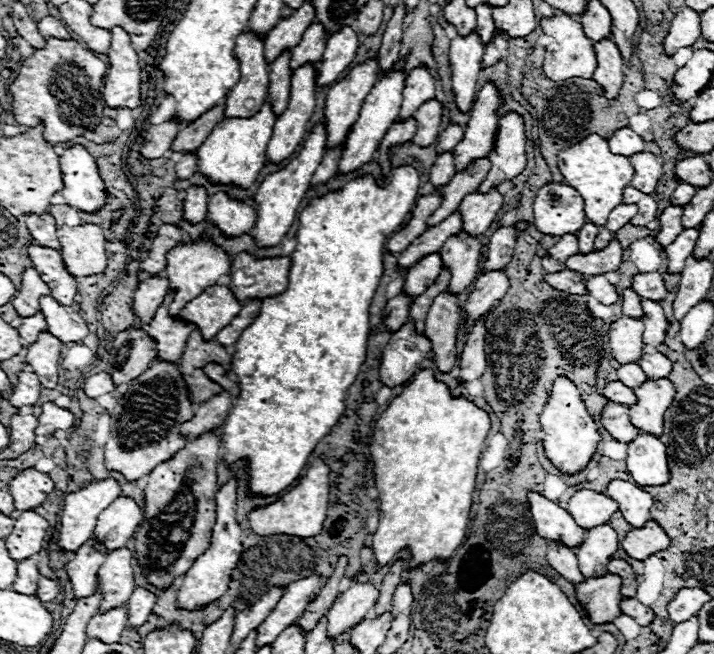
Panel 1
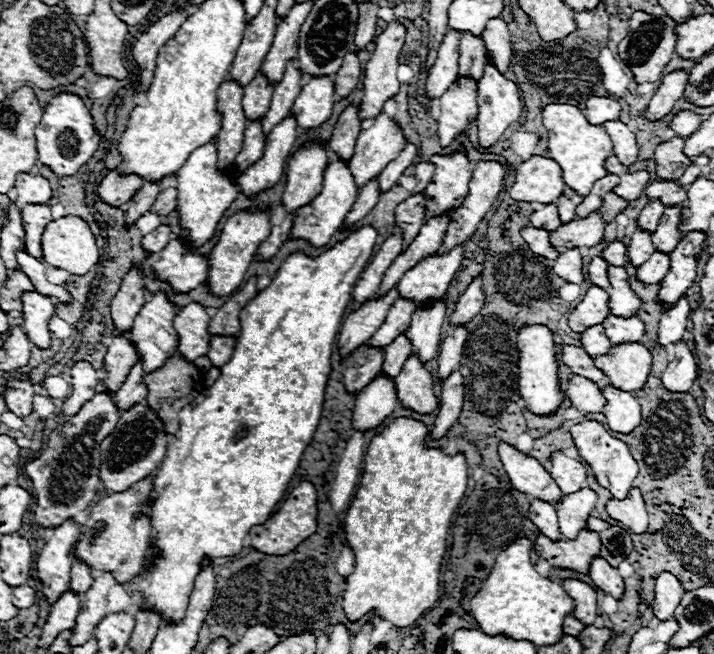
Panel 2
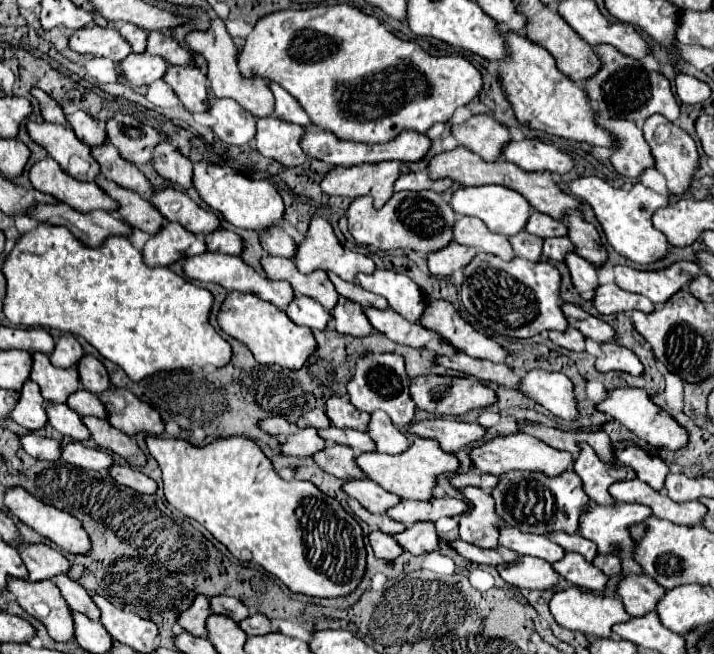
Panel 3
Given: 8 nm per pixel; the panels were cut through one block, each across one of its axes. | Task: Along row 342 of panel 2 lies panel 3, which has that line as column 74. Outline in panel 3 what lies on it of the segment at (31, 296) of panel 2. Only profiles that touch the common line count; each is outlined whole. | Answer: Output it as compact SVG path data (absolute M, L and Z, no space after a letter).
M86 26L76 30L70 38L70 48L78 54L94 54L104 56L114 62L122 62L130 52L130 44L116 28L102 28L102 26Z

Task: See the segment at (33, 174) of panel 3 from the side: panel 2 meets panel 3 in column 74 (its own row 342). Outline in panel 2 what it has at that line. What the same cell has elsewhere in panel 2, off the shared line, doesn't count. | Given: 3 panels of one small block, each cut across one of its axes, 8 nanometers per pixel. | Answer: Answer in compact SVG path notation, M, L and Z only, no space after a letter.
M188 304L184 306L176 318L174 328L180 336L178 342L178 354L182 354L188 362L194 362L196 358L204 356L210 348L210 334L208 334L210 314L202 304Z

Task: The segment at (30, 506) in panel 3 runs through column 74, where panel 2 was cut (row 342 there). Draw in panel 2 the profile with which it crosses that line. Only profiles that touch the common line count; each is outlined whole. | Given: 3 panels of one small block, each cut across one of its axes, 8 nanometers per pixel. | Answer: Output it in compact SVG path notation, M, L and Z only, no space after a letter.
M546 326L522 328L518 334L518 352L520 352L520 358L518 358L520 382L518 384L520 384L520 396L524 398L524 406L532 414L540 414L540 416L554 414L564 400L564 392L558 378L558 362L556 362L558 350L552 340L552 332Z

